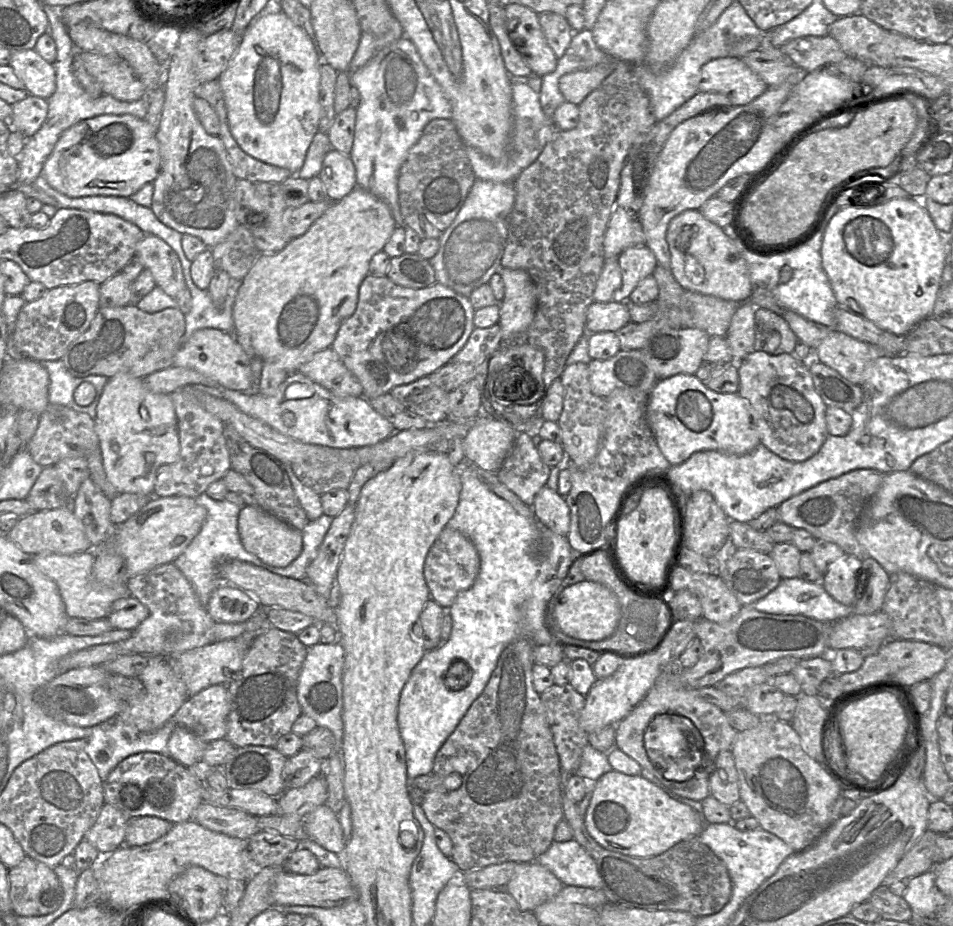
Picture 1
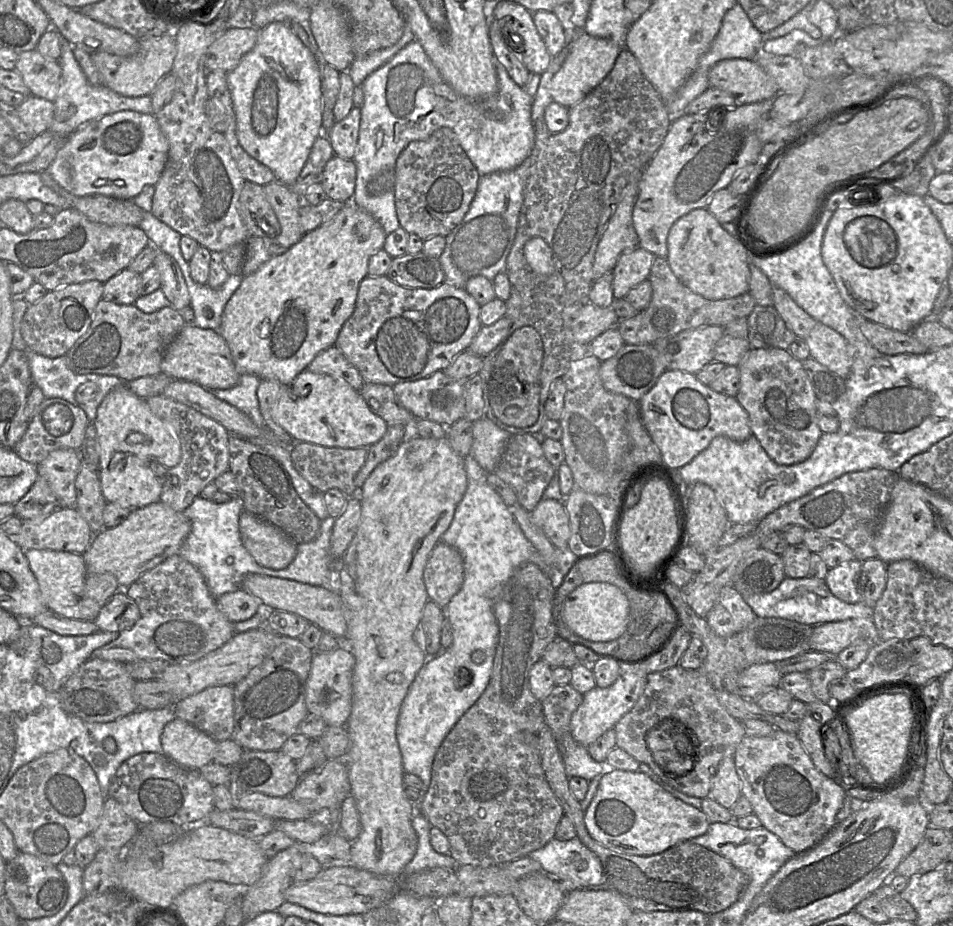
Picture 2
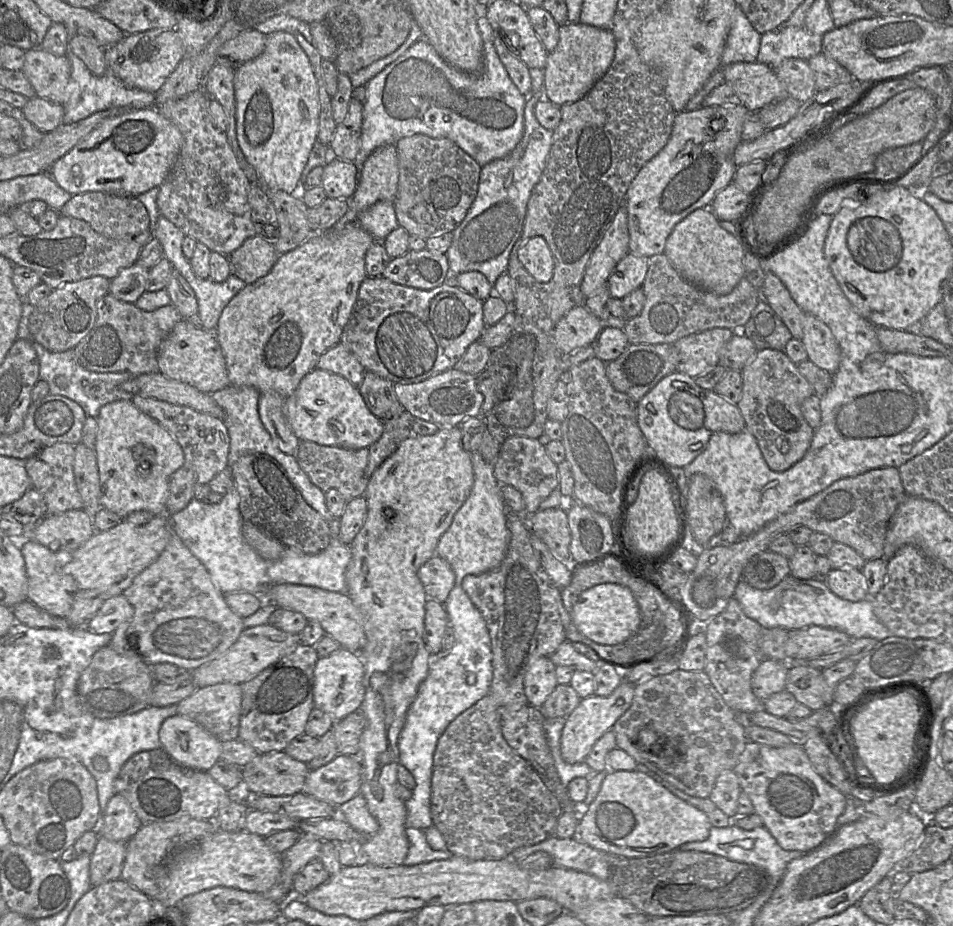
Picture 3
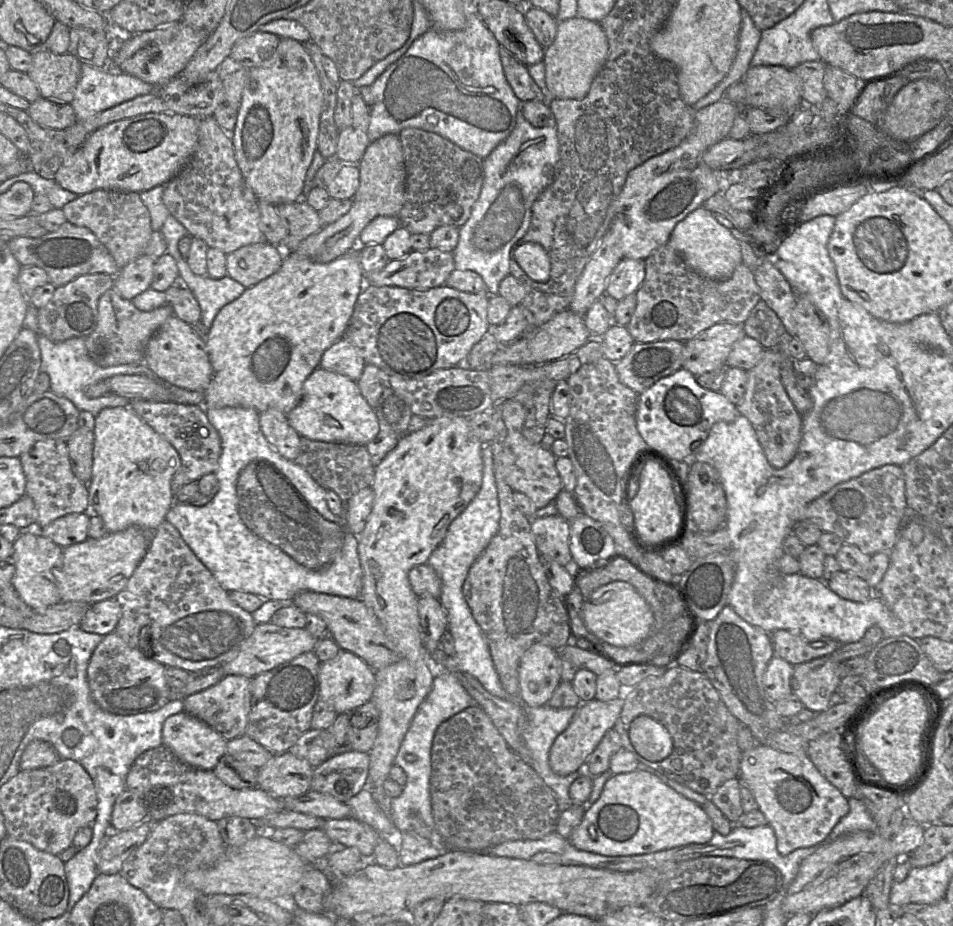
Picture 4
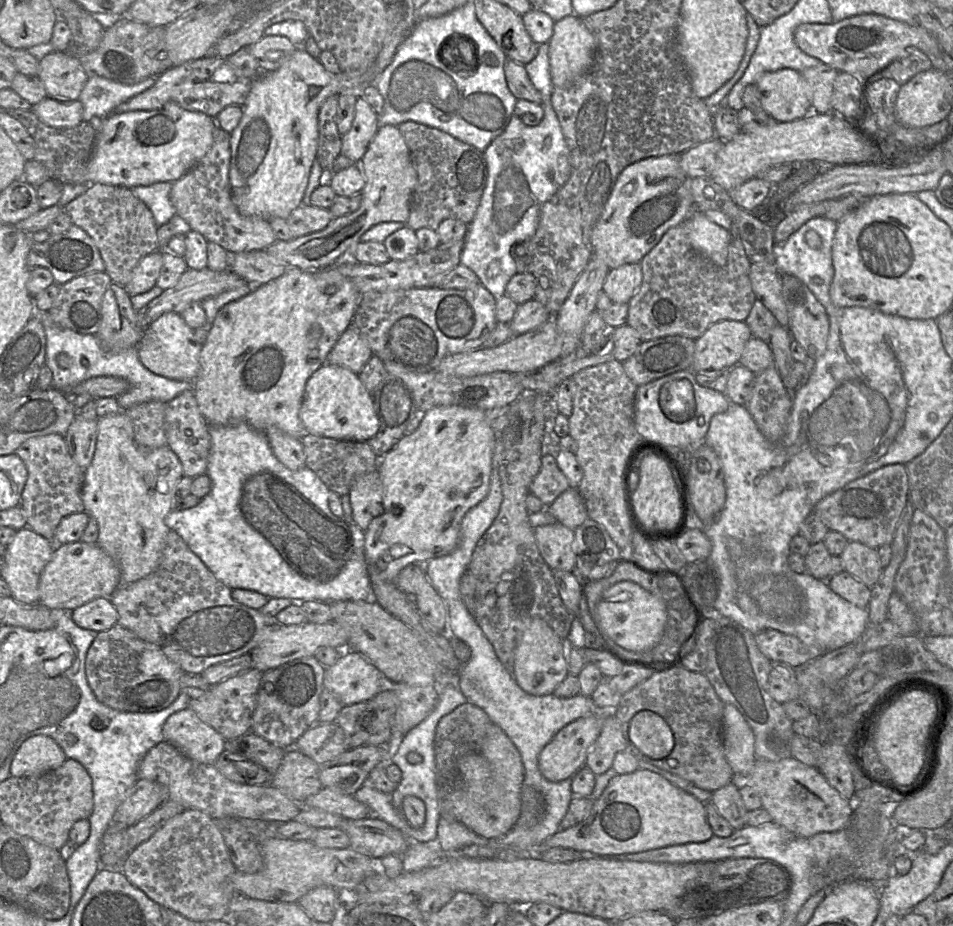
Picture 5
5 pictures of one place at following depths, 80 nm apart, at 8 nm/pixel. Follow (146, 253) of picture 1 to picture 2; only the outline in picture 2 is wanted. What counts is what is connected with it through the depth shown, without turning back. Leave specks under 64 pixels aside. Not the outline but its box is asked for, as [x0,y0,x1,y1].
[153,251,190,310]

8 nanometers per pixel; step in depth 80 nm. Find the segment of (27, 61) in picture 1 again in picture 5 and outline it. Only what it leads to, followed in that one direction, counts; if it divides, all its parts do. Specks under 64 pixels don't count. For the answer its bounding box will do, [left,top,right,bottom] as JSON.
[37,49,88,101]

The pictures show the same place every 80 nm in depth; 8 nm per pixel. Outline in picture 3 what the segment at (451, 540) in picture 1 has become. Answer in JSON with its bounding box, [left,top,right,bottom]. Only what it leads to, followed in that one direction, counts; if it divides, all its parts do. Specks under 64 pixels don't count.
[417,554,455,604]

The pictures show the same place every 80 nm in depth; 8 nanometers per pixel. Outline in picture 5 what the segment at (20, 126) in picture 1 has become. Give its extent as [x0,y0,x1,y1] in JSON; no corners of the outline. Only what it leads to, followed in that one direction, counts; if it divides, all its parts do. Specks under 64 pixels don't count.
[31,97,83,128]

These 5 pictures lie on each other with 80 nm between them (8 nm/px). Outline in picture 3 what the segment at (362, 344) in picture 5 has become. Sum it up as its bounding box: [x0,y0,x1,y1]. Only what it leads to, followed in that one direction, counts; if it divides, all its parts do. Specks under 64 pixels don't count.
[316,342,366,388]

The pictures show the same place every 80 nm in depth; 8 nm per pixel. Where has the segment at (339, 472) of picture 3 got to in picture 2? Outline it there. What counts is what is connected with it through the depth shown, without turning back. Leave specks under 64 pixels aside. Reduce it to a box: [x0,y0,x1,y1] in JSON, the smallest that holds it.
[290,442,368,498]

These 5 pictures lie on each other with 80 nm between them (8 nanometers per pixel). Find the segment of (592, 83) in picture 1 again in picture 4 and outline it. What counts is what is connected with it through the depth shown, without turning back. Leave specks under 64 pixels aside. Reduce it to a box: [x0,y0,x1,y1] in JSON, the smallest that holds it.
[545,17,609,99]

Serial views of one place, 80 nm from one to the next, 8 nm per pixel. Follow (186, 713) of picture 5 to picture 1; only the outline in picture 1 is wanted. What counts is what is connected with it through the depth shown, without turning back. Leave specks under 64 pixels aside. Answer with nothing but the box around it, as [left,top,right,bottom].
[168,725,206,767]

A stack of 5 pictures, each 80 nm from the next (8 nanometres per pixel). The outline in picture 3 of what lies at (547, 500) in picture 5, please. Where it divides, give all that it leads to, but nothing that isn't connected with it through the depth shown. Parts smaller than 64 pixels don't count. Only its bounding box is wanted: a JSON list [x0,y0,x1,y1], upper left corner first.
[494,436,559,521]

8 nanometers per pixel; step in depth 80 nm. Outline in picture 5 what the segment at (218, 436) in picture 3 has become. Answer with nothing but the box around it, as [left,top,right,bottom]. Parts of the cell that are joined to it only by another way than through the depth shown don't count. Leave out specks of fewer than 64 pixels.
[164,390,211,478]

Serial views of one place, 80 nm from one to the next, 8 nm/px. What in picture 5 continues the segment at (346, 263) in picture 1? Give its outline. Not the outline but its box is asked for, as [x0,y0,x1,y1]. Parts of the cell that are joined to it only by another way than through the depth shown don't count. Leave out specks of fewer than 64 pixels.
[192,266,361,438]

